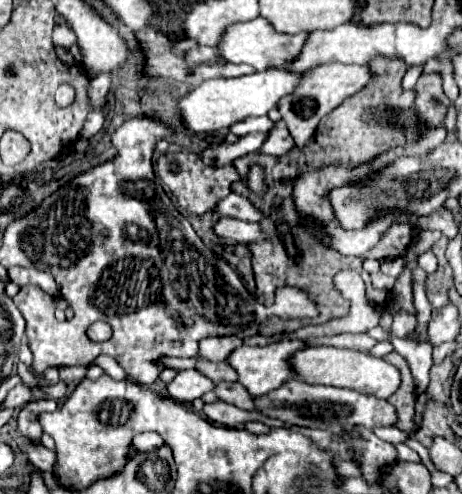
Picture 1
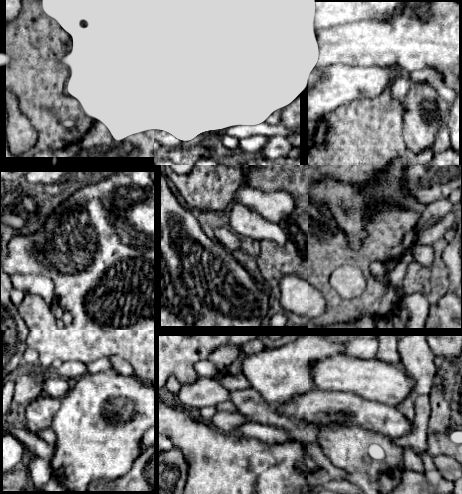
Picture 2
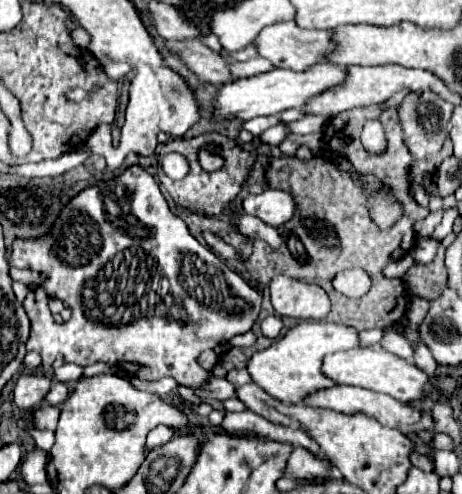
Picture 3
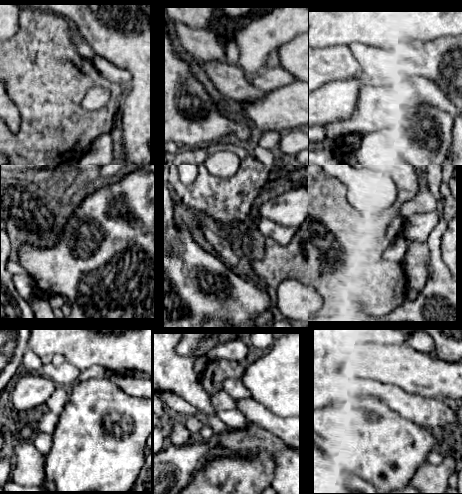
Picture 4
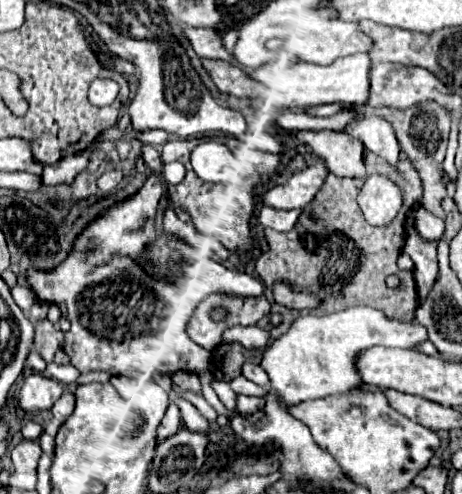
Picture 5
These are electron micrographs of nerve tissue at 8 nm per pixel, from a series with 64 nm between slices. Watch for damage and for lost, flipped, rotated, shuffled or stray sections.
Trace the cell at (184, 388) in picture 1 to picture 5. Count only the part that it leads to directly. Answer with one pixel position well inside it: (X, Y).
(239, 384)

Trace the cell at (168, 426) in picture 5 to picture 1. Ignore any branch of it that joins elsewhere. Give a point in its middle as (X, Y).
(144, 443)

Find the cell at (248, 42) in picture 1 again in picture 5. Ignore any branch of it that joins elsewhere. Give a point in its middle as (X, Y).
(315, 37)

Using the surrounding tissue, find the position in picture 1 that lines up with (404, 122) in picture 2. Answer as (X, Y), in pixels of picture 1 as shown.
(408, 121)

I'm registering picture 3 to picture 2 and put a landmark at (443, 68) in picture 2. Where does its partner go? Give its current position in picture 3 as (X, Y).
(447, 67)

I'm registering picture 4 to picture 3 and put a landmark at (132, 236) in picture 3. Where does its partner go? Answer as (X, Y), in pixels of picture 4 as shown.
(132, 231)

